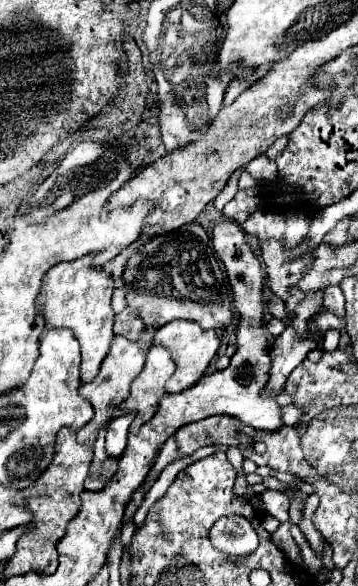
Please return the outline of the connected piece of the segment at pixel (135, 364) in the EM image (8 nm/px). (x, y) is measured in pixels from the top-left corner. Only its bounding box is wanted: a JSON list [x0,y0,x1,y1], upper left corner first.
[77,326,157,448]

